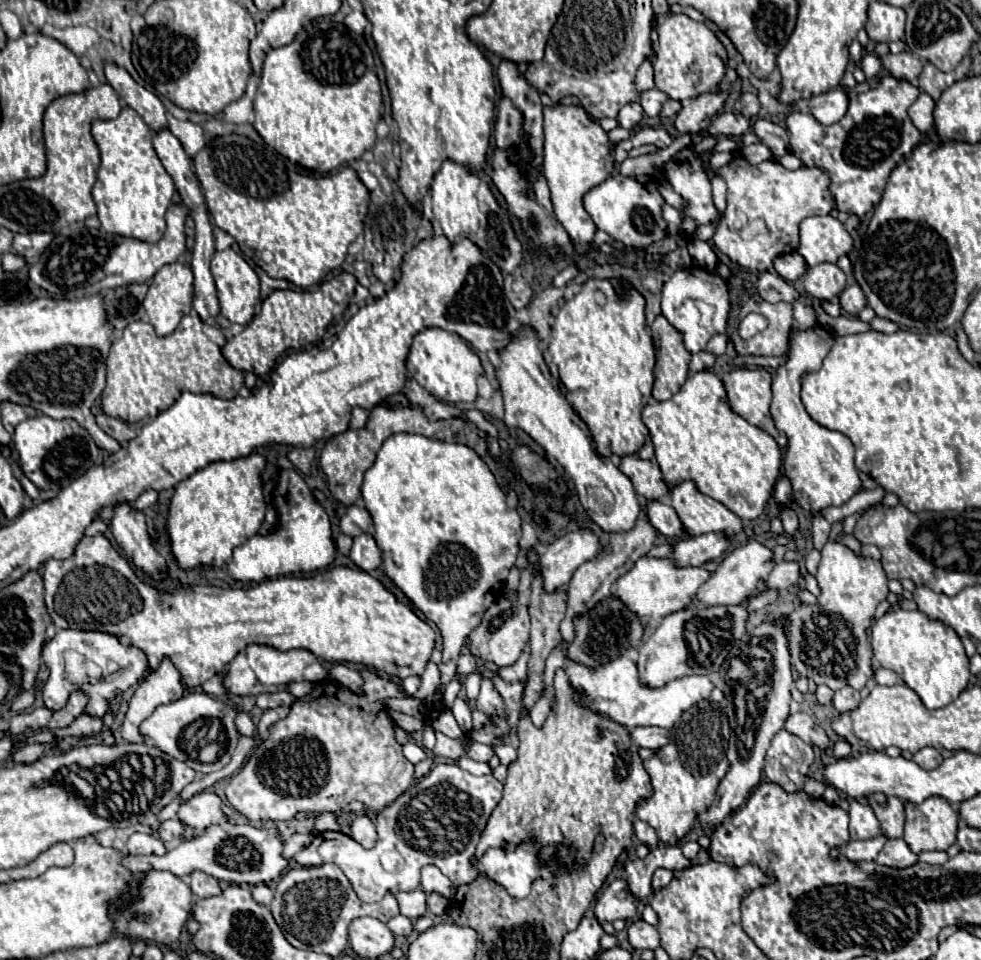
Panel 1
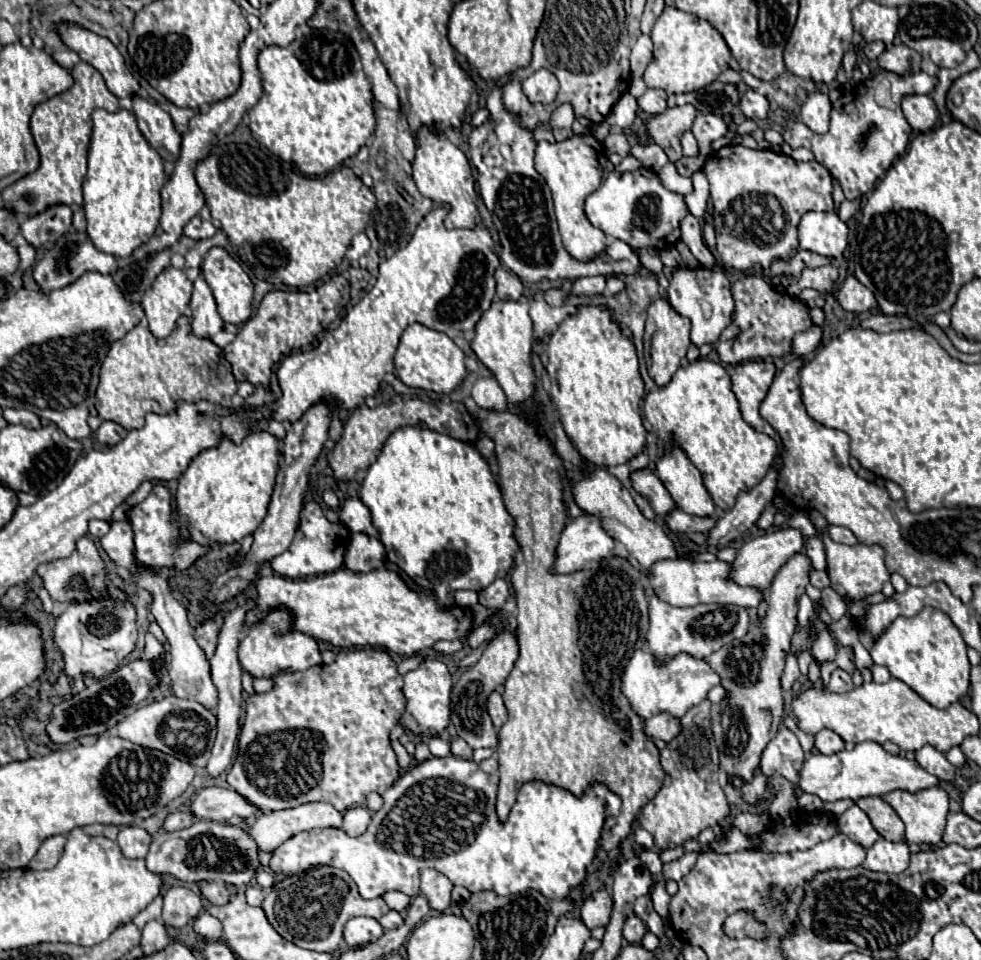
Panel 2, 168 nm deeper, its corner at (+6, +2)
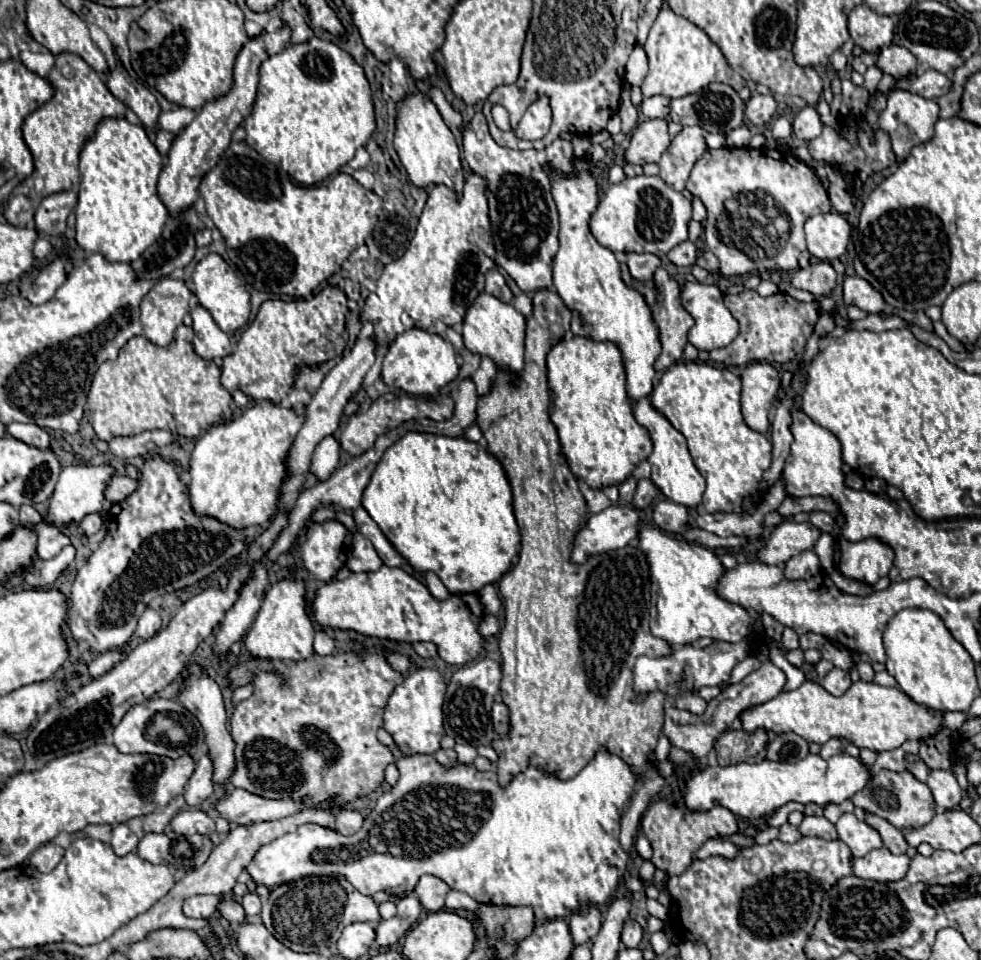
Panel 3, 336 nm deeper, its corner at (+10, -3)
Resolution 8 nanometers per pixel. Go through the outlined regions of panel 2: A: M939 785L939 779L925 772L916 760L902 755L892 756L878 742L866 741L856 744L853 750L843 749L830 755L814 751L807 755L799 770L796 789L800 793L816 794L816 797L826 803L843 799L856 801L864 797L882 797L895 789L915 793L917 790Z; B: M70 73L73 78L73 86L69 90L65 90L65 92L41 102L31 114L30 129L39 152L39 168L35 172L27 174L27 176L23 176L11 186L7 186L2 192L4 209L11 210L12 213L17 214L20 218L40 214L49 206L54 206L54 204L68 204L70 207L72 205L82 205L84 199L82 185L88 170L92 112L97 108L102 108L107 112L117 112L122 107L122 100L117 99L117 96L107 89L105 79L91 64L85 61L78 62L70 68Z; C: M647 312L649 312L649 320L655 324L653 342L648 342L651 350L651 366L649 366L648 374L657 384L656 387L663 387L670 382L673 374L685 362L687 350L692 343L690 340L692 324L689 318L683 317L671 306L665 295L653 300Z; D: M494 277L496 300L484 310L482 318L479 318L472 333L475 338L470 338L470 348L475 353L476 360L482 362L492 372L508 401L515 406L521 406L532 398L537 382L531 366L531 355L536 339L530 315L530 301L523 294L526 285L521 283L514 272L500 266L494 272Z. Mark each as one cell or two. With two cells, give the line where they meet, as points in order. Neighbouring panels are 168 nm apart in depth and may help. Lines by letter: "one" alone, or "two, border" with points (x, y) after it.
A: one
B: one
C: one
D: two, border (524, 297), (516, 300), (496, 299)

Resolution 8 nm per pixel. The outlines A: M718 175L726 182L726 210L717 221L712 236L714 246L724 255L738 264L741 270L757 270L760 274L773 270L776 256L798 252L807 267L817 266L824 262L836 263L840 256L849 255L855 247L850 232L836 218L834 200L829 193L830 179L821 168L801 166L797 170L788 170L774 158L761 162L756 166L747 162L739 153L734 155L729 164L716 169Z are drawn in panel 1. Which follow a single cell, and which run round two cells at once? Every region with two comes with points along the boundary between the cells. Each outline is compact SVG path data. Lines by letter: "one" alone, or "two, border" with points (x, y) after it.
A: two, border (834, 214), (829, 212), (827, 214), (807, 216), (799, 225), (799, 241), (796, 250)

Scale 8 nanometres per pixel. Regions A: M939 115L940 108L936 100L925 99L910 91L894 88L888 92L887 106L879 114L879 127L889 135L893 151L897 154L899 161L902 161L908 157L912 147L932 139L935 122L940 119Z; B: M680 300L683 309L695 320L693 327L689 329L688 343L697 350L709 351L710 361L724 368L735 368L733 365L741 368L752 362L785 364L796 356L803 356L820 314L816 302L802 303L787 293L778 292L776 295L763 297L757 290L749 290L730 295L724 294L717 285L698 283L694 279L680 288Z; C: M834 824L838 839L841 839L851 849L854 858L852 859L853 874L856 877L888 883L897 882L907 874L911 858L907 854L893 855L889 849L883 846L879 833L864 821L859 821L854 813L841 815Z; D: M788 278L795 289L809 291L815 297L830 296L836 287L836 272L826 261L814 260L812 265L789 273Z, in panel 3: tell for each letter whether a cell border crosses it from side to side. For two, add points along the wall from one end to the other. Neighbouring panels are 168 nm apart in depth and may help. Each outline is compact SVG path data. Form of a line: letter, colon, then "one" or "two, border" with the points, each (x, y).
A: one
B: two, border (724, 294), (723, 303), (738, 323), (738, 332), (730, 342), (709, 351)
C: two, border (882, 846), (872, 849), (863, 856), (854, 858)
D: one

